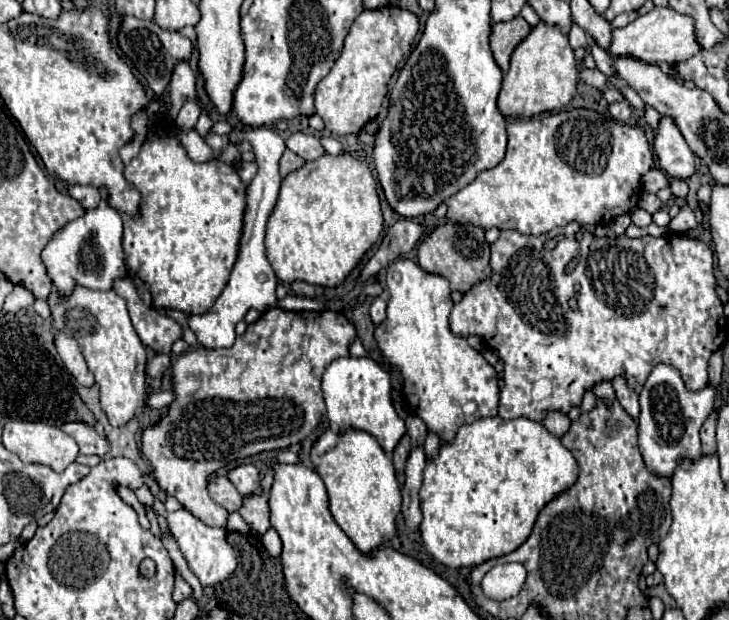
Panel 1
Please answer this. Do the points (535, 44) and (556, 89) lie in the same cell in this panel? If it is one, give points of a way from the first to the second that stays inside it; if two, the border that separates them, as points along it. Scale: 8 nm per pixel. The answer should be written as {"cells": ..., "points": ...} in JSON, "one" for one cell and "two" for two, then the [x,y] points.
{"cells":"one","points":[[540,58]]}

